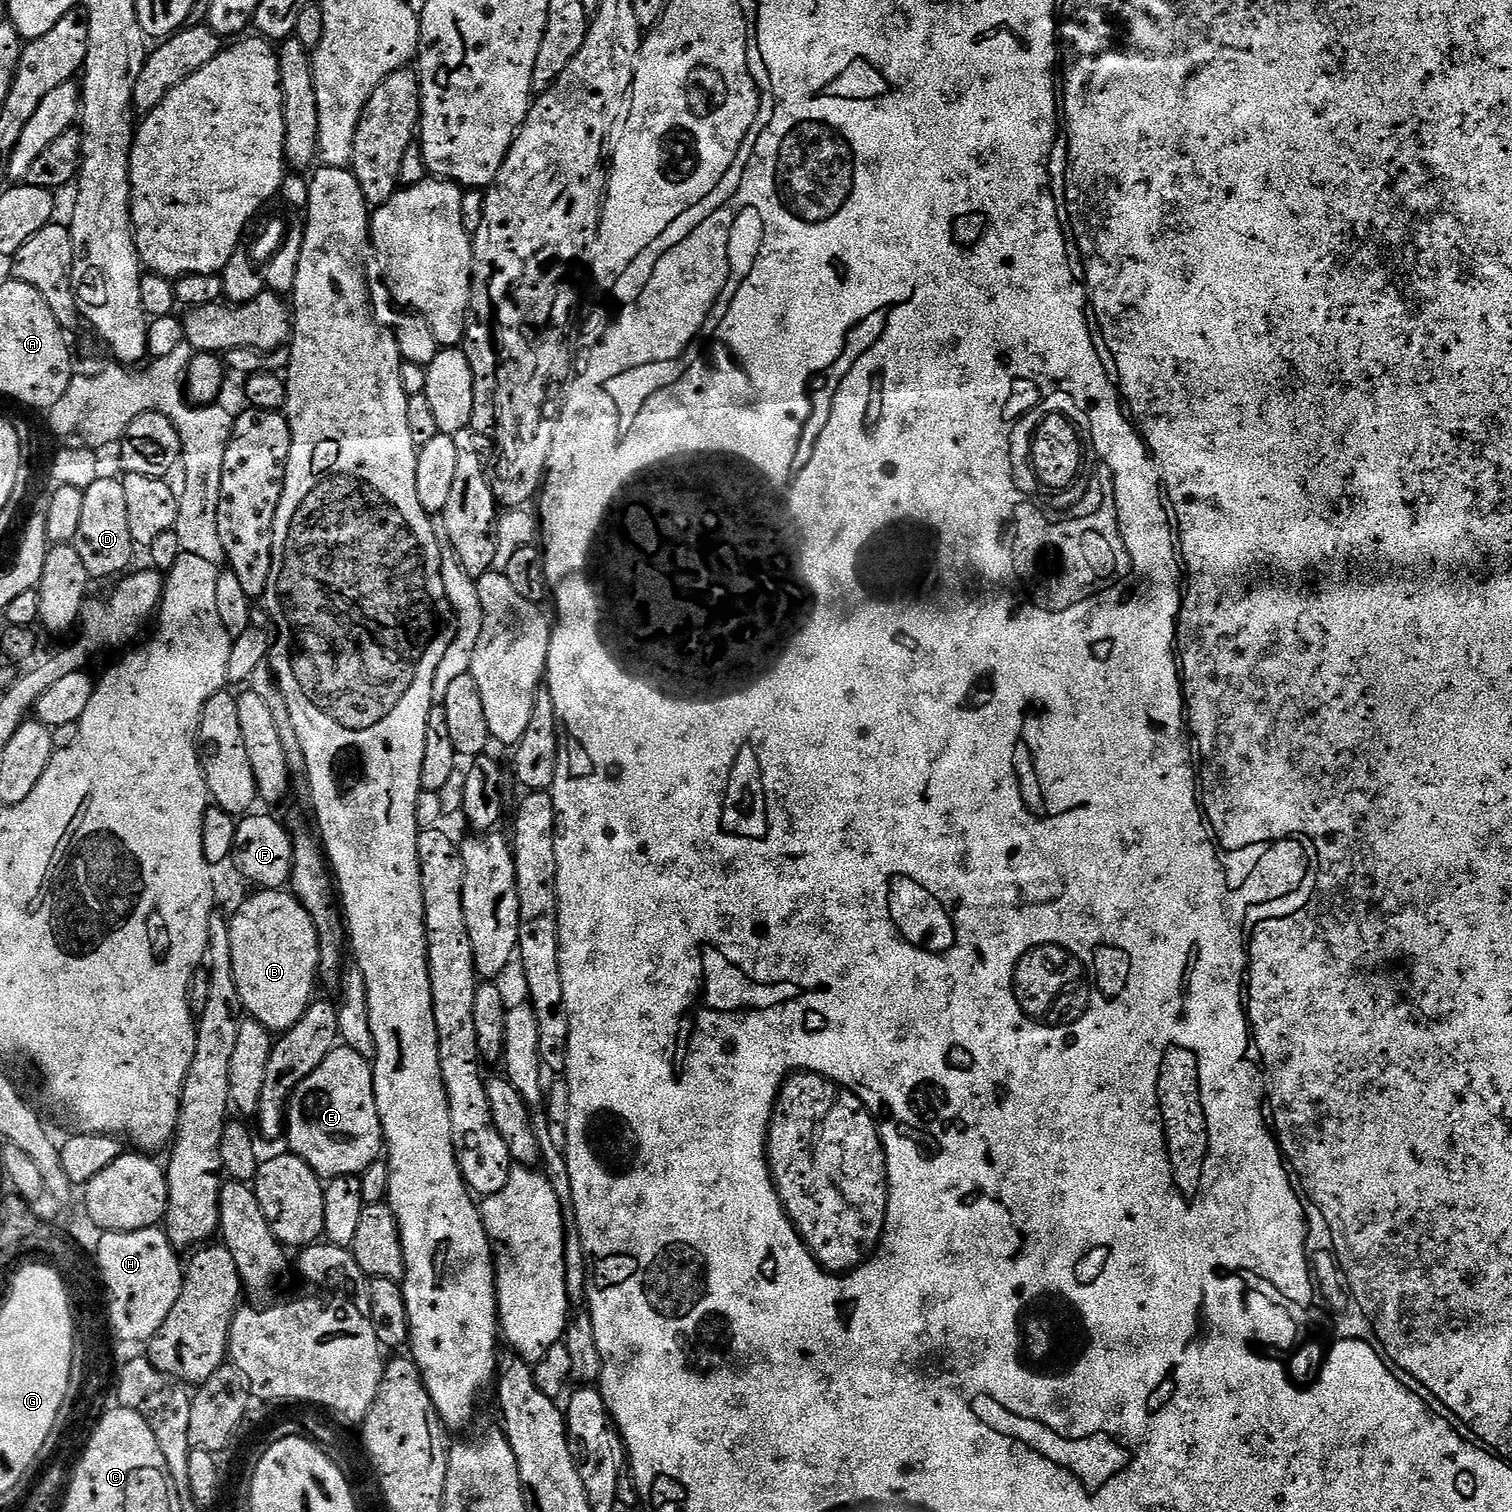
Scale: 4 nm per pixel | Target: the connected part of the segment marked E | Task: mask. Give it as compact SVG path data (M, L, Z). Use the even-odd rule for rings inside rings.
M337 1046L324 1062L296 1088L288 1101L286 1141L291 1155L300 1156L321 1178L359 1177L385 1151L384 1127L378 1114L374 1094L372 1064L362 1054L345 1046Z

